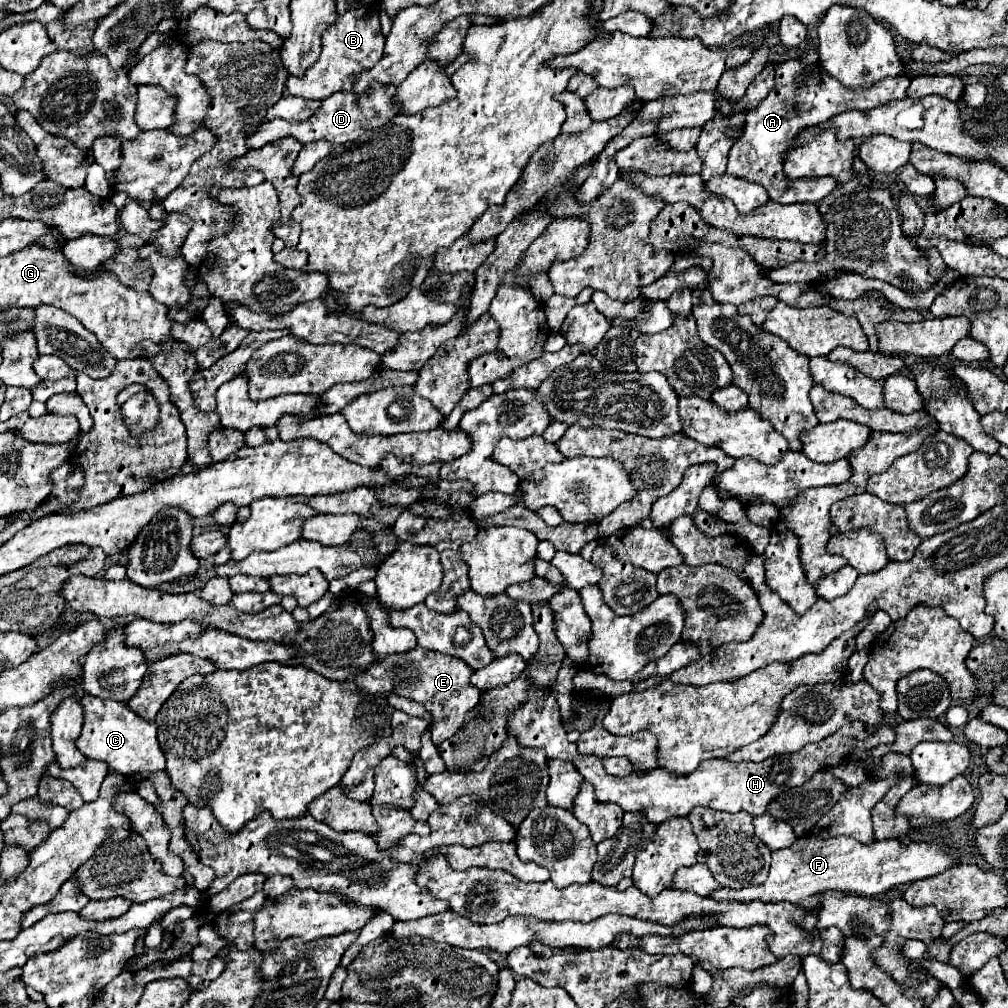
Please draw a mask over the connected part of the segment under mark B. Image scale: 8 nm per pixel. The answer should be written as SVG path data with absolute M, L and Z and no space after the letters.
M360 7L346 11L330 25L322 35L322 53L320 59L302 75L302 77L288 77L286 91L304 99L326 99L338 91L350 91L354 83L356 71L370 69L374 63L380 61L384 51L384 35L380 31L376 11L370 7Z

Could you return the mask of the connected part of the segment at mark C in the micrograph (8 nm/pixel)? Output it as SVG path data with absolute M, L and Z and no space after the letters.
M84 695L80 699L80 705L84 709L82 733L76 739L76 747L80 753L84 753L88 759L104 761L116 773L122 773L122 775L140 773L142 779L146 779L154 771L164 769L166 759L156 741L154 723L140 719L126 703L120 703L120 701L102 701L102 699Z

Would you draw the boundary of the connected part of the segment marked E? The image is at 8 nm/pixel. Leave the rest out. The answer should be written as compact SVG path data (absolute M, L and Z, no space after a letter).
M416 647L414 651L408 653L398 653L398 655L388 655L384 661L370 665L364 673L356 677L356 685L362 691L368 691L372 695L386 695L388 691L420 701L420 703L430 703L426 709L434 715L434 723L430 727L432 741L434 745L440 745L442 741L450 739L462 725L464 715L480 701L482 691L478 687L470 685L470 675L472 667L464 663L462 659L436 653L436 651L422 651Z

